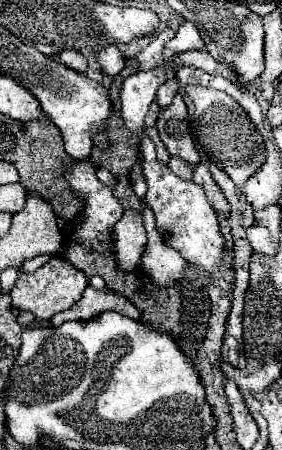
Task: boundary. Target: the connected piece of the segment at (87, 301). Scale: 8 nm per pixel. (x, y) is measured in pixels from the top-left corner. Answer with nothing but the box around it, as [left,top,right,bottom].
[52,286,140,326]

